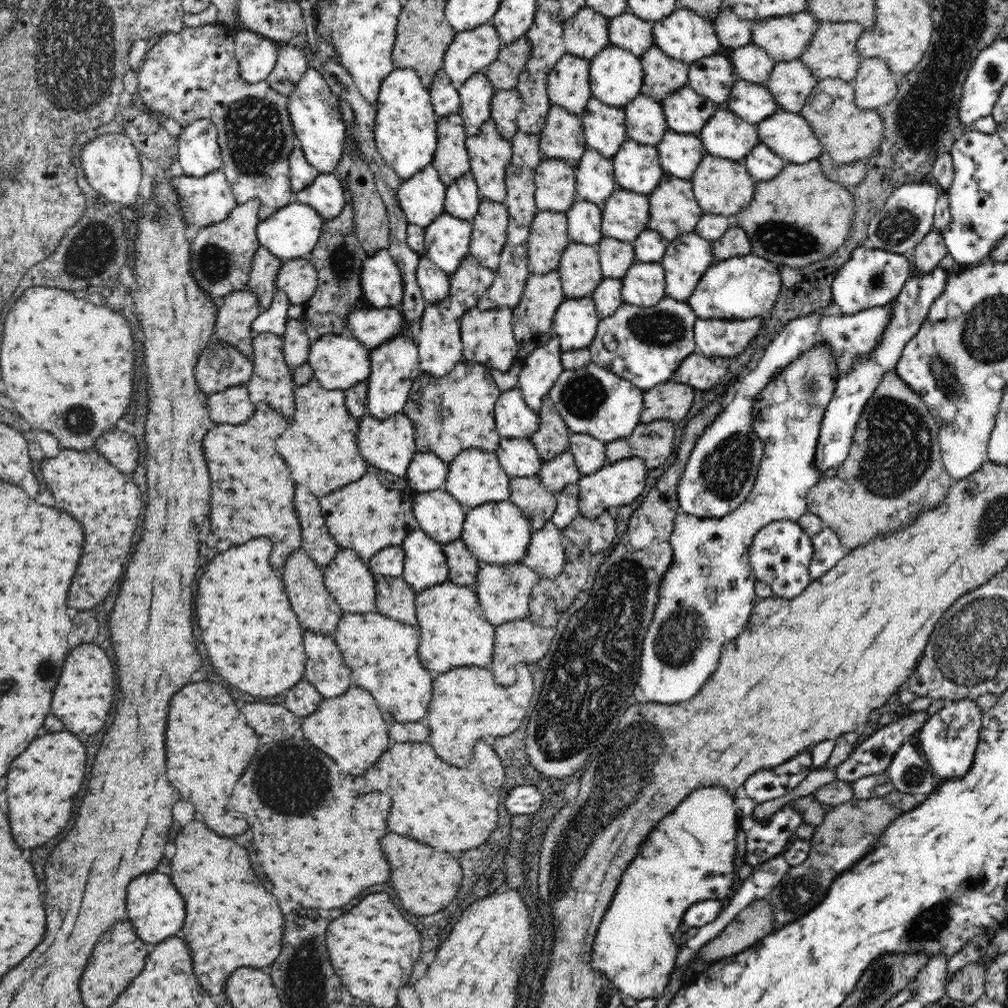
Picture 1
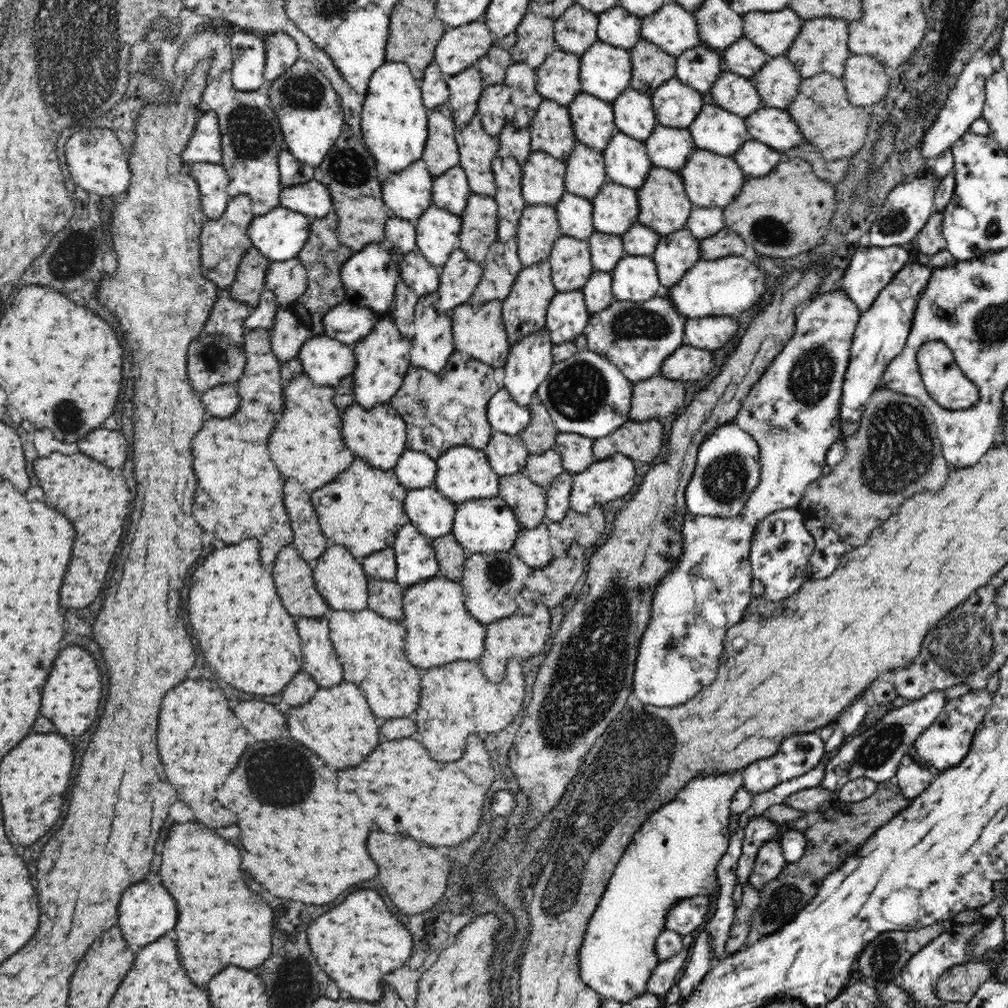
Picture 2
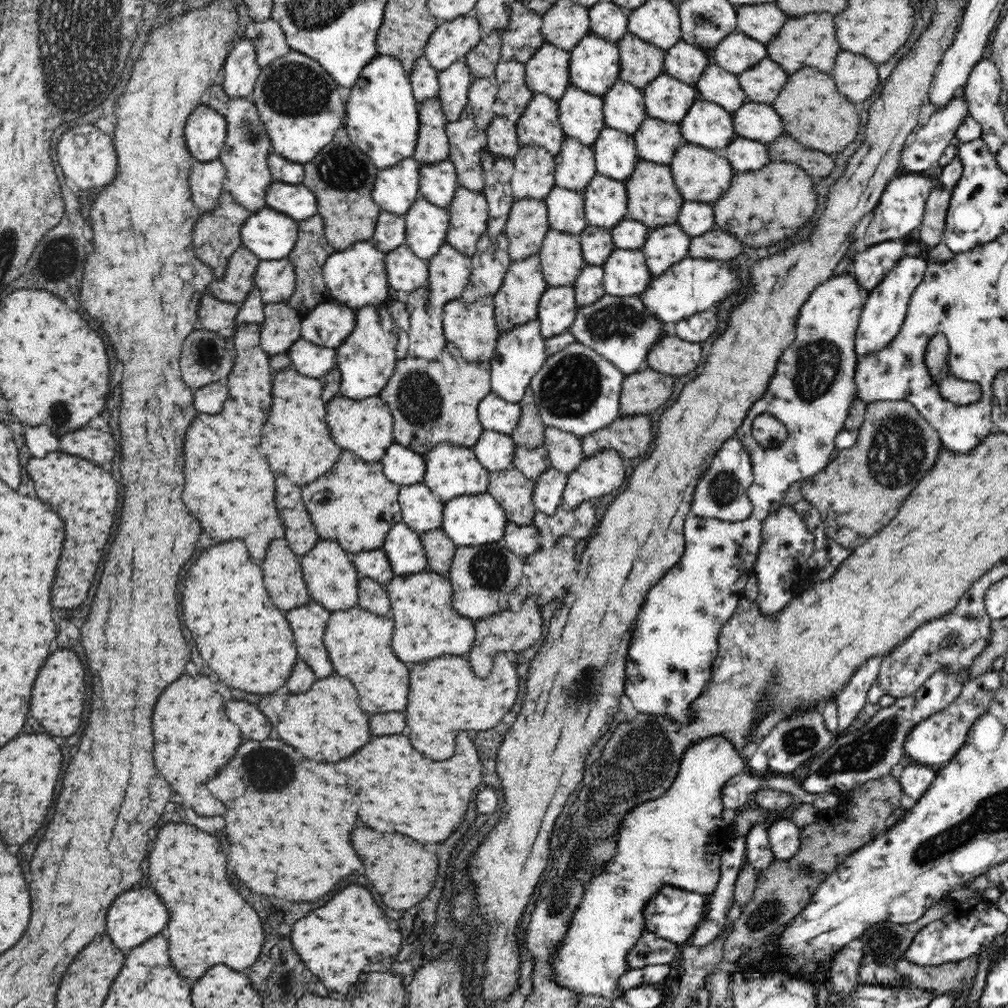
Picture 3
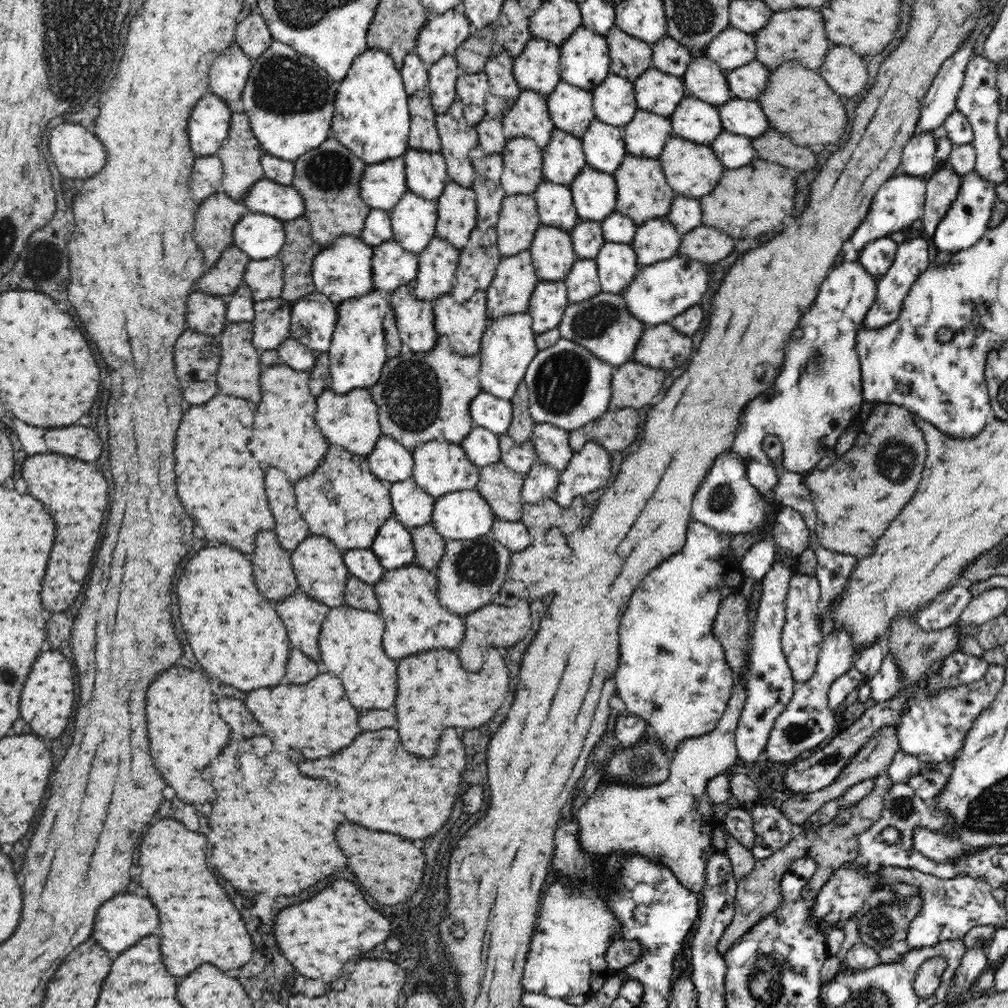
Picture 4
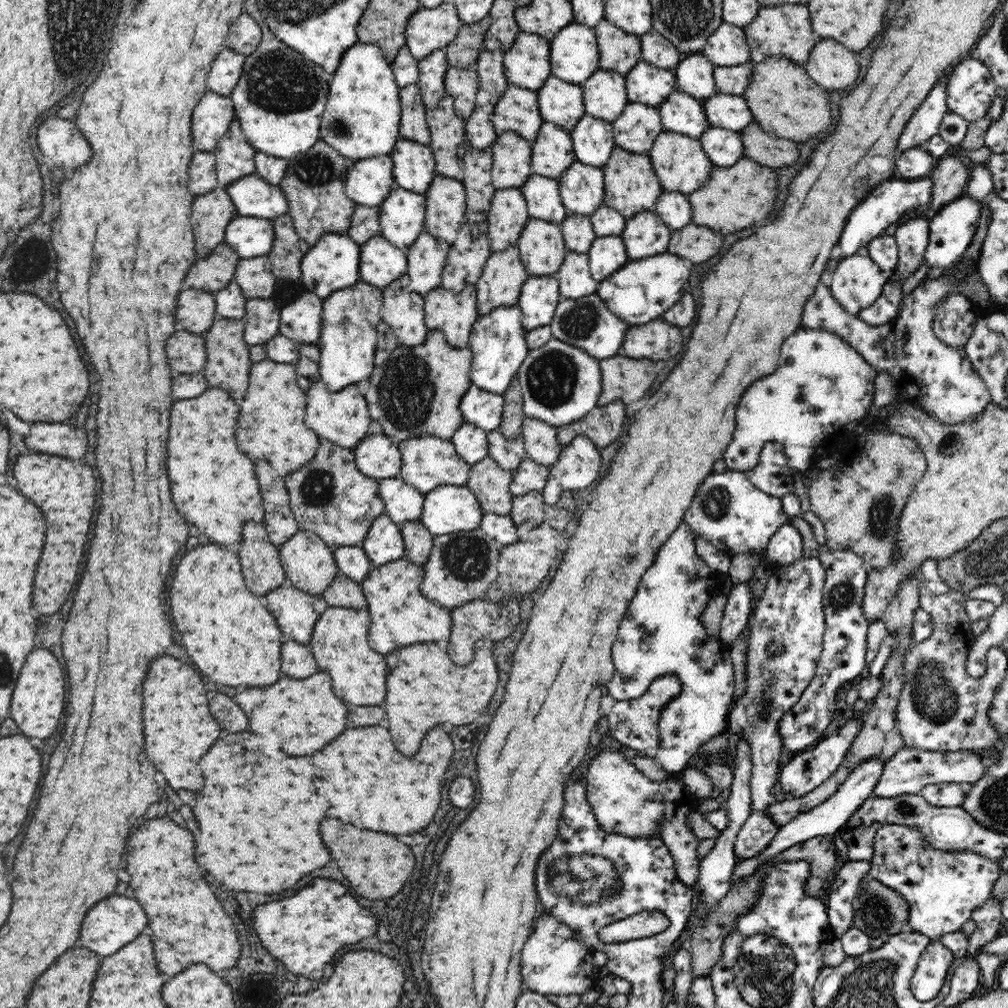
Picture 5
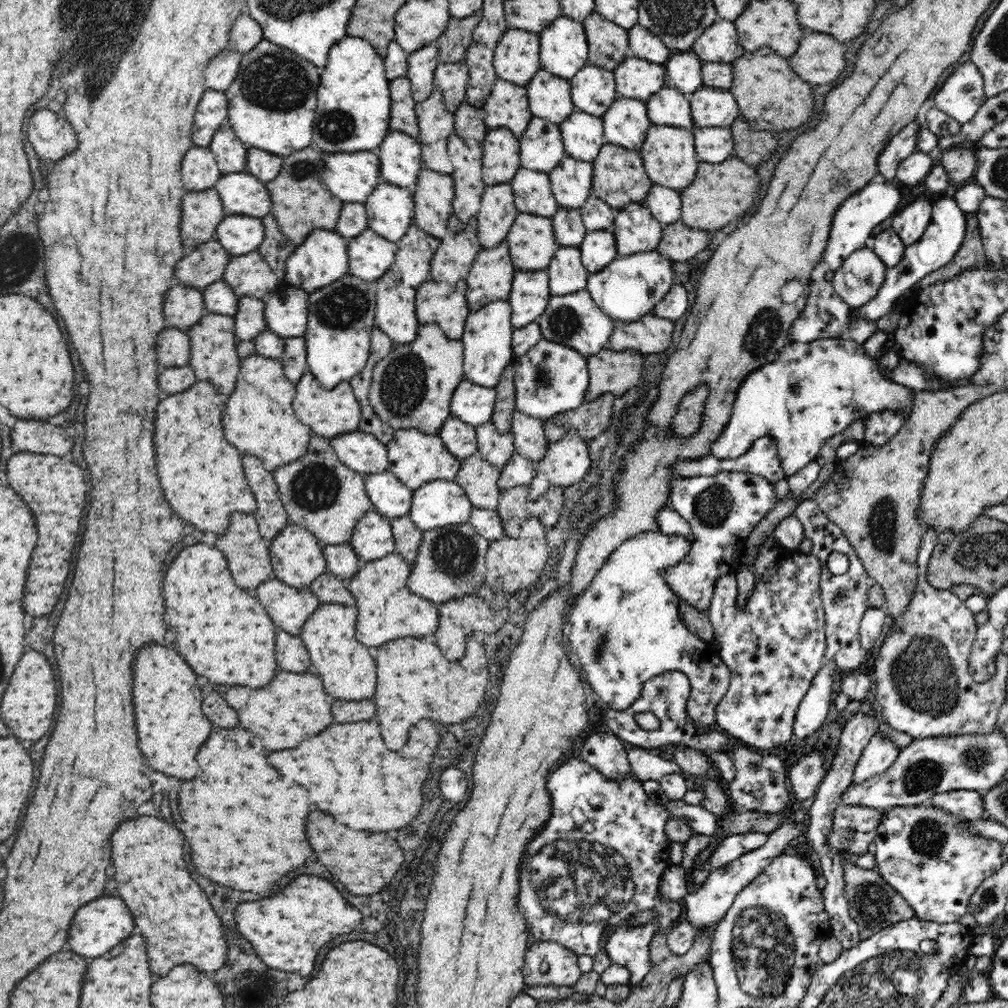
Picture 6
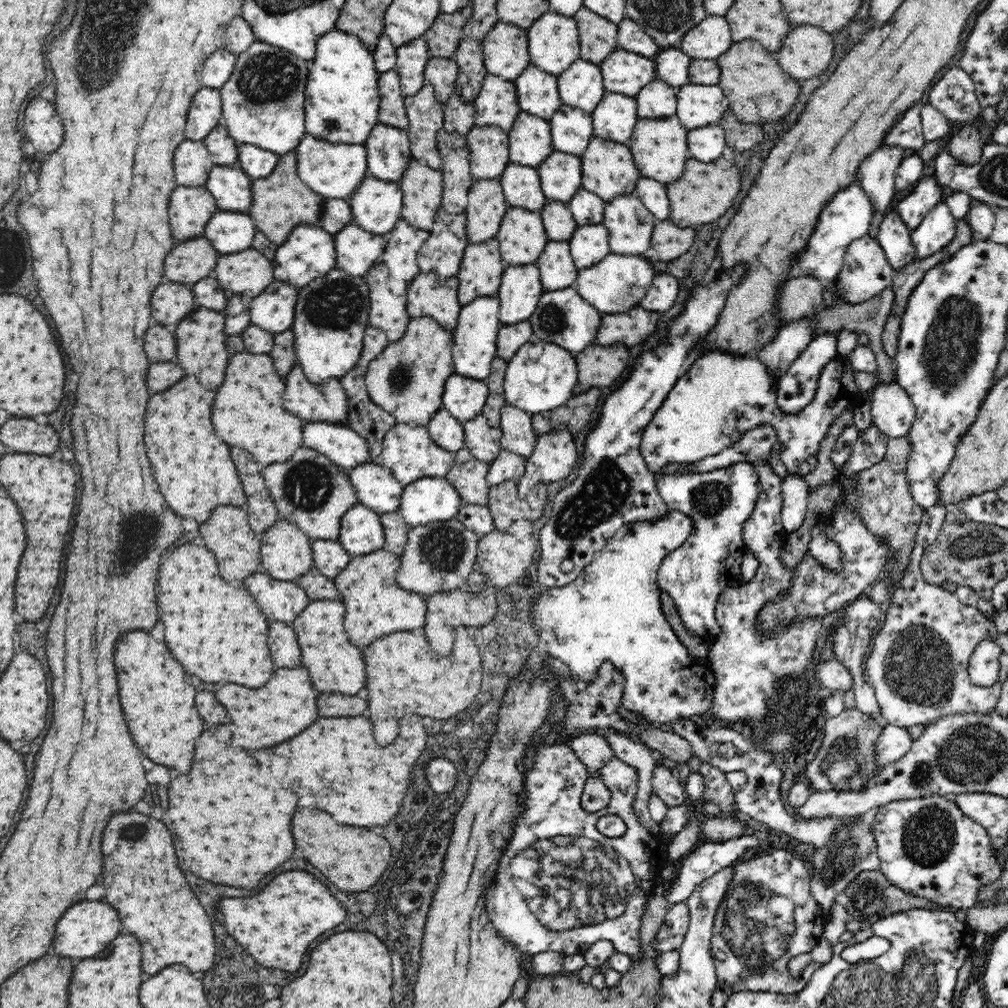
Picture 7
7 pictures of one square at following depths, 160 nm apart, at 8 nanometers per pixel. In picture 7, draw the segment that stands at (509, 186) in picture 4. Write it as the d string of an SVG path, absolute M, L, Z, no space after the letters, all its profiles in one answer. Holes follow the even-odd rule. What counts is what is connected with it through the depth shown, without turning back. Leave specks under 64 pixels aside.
M479 126L466 137L473 178L498 179L510 163L508 134L497 126Z

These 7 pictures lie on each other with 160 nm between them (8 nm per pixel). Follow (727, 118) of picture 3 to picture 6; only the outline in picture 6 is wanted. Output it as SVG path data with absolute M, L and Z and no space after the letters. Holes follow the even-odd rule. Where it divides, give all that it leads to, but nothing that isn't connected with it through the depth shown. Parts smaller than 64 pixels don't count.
M665 87L645 103L648 116L654 125L675 126L693 132L695 122L691 112L691 101L680 90Z

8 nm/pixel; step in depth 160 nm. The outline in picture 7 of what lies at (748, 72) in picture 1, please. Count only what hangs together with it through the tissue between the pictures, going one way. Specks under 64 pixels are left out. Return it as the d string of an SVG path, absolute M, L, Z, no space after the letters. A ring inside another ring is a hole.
M708 15L681 40L681 48L693 59L718 60L734 44L724 17Z

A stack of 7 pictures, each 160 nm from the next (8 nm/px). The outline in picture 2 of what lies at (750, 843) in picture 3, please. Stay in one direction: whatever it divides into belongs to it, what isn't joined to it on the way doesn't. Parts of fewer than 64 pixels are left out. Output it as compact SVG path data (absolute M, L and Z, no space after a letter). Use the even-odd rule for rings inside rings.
M779 841L764 843L757 854L753 872L748 876L747 884L760 892L784 870L787 864Z

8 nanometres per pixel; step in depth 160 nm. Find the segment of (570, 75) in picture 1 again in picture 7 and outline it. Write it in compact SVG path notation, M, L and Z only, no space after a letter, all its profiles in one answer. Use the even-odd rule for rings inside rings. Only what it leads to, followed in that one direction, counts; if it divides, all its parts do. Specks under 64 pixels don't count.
M500 21L482 42L487 72L515 82L531 64L528 43L526 29Z

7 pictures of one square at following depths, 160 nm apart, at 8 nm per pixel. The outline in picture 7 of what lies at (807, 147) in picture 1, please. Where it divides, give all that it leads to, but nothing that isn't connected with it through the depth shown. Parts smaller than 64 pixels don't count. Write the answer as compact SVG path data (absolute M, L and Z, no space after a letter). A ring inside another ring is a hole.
M688 84L676 89L677 117L688 129L716 125L729 108L724 90L718 86Z

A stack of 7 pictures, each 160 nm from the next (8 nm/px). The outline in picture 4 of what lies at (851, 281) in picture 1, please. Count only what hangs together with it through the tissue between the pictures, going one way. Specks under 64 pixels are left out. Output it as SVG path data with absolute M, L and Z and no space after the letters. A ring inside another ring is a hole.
M889 236L873 240L859 251L858 261L872 277L879 278L892 266L897 246Z

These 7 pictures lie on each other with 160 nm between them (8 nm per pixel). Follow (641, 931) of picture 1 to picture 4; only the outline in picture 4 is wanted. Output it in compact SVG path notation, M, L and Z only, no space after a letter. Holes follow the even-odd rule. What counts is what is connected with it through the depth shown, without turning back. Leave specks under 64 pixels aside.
M742 677L739 682L736 680L728 707L712 732L694 738L686 738L677 744L671 757L669 777L663 783L637 787L604 782L604 784L600 783L597 786L597 789L587 800L586 806L582 807L575 816L576 821L578 821L580 849L584 853L590 853L594 863L598 861L600 865L603 865L603 862L612 853L620 853L624 857L644 855L648 861L660 863L660 865L670 869L680 883L688 887L688 890L700 893L706 886L708 859L714 853L720 853L712 846L712 833L719 820L714 817L716 804L707 795L706 787L715 776L730 774L732 766L736 766L736 760L739 758L735 732L741 716L741 709L746 702L746 680L747 677ZM615 872L596 874L592 880L582 878L580 882L573 878L567 880L567 876L555 876L542 900L540 920L526 959L522 980L525 993L558 999L587 995L594 984L600 990L598 978L606 982L618 974L610 969L607 961L608 948L620 940L622 932L622 923L609 904L609 896L619 891L616 883Z

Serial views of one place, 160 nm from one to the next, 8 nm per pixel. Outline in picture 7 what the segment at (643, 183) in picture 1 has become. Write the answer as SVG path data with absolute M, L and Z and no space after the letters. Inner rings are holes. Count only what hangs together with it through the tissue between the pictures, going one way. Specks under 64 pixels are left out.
M562 105L549 120L556 151L580 157L595 136L592 113Z

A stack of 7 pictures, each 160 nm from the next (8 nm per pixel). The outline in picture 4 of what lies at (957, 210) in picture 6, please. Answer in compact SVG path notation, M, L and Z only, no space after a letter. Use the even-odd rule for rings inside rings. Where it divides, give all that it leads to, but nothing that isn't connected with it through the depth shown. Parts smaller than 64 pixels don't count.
M972 170L962 176L962 184L956 196L956 200L940 221L940 226L936 228L933 242L938 251L957 253L971 246L974 246L984 234L990 230L990 221L993 213L993 206L998 202L996 194L998 184L990 182L987 178L980 176L978 172Z

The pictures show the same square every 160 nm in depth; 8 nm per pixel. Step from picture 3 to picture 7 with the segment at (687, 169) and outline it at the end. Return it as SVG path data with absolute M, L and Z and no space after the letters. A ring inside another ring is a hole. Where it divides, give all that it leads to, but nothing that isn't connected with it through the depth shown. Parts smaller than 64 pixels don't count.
M677 115L662 119L639 118L628 145L641 176L653 178L666 185L676 182L683 175L691 157L687 141L688 131Z

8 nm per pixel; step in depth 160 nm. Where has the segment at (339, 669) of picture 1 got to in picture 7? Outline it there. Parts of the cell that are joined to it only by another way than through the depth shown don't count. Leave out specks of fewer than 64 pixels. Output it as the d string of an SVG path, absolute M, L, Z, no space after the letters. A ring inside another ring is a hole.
M254 573L245 578L241 584L250 592L254 600L258 602L260 610L264 616L270 620L282 621L292 626L294 619L310 604L312 601L303 588L300 588L296 582L279 581L266 573Z

